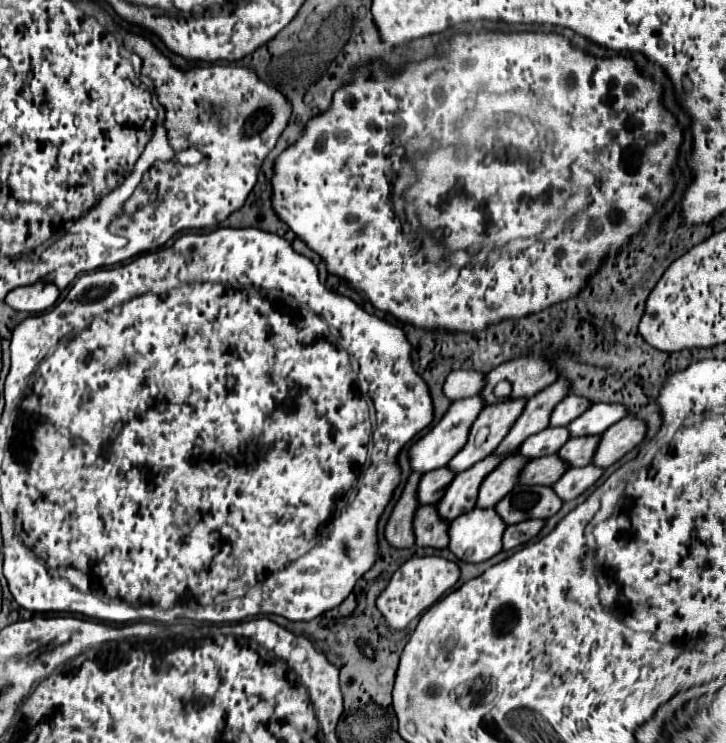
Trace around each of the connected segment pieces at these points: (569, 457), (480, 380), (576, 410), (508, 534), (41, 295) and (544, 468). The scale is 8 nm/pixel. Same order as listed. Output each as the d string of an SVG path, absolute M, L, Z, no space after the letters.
M582 436L582 438L570 438L560 450L558 456L568 466L588 466L592 460L592 454L596 450L600 436Z
M454 370L448 374L444 382L444 396L454 402L460 398L470 398L472 394L480 392L484 384L484 376L474 370Z
M568 394L564 400L558 402L558 406L550 414L550 426L568 426L574 418L578 418L590 404L586 398L580 398L576 394Z
M526 520L526 522L520 522L520 524L508 526L506 532L504 532L504 538L502 538L504 550L512 550L516 546L526 544L530 538L534 538L540 532L542 526L544 526L542 520Z
M36 282L24 288L14 288L6 296L6 304L18 312L44 312L54 306L60 290L50 282Z
M554 454L554 456L542 456L534 458L524 464L518 476L518 484L522 486L552 486L566 470L566 464Z

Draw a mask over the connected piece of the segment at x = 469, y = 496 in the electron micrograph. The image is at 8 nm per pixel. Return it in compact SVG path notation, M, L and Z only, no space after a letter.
M484 458L476 466L456 476L436 506L438 516L444 522L452 522L454 518L470 512L476 504L480 482L486 478L486 474L490 474L496 468L496 464L496 458Z

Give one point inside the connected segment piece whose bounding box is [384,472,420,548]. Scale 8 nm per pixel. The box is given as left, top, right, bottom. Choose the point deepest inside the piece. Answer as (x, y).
(398, 532)

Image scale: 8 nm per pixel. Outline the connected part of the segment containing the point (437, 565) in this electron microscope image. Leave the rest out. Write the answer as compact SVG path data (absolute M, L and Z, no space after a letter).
M440 556L410 558L394 572L388 586L378 596L376 606L392 630L404 630L410 624L410 620L428 610L448 588L452 588L458 582L458 576L460 576L458 566L446 558Z

